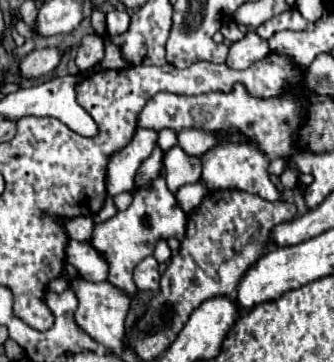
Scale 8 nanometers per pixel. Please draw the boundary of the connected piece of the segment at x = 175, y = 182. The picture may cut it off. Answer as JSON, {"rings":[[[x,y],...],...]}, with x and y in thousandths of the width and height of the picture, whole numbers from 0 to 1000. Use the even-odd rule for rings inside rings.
{"rings":[[[533,398],[491,431],[497,508],[521,530],[557,508],[587,508],[605,492],[605,436],[557,425]]]}

